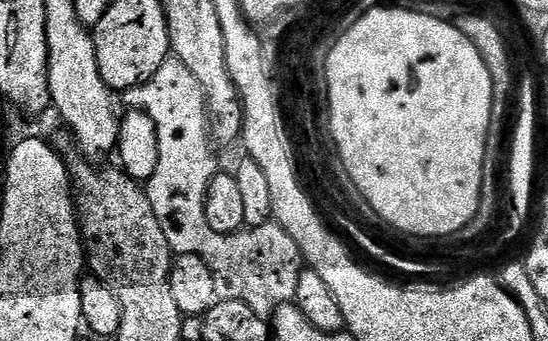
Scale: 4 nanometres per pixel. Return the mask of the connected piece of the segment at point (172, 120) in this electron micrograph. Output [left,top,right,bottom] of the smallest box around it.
[124,56,304,319]

